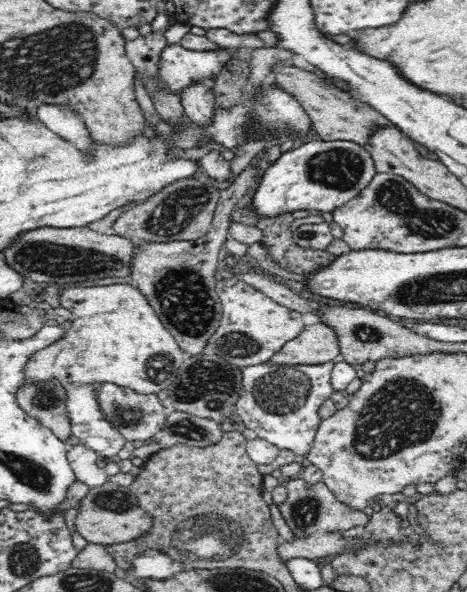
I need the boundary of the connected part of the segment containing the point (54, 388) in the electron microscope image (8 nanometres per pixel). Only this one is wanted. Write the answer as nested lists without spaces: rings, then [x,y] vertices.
[[[48,379],[23,383],[16,393],[16,401],[32,418],[67,444],[72,436],[72,427],[65,405],[66,388],[62,381]]]

